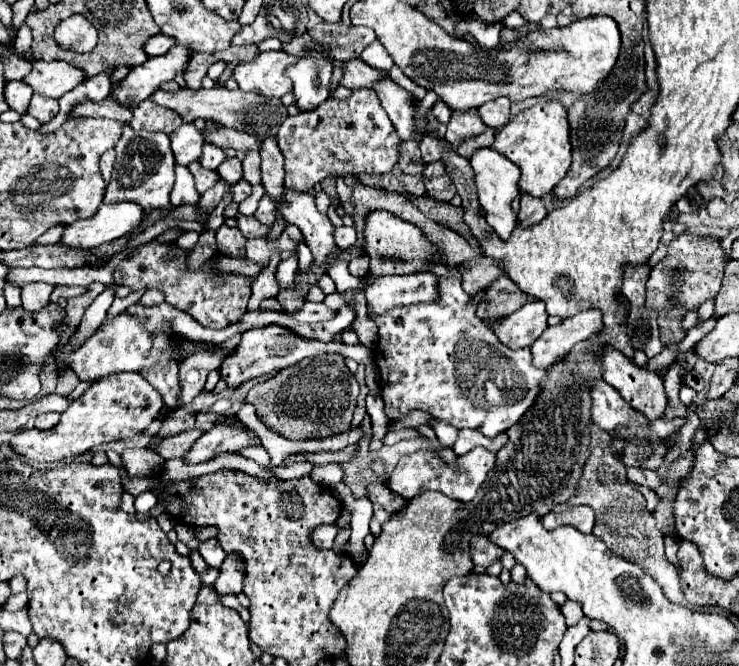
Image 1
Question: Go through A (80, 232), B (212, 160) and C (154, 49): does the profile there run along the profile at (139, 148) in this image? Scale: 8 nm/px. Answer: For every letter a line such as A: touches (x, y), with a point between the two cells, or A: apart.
A: touches (125, 202)
B: apart
C: apart

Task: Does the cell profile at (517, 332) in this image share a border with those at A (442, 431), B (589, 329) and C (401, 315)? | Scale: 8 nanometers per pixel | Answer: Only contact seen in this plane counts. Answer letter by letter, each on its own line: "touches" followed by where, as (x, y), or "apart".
A: apart
B: touches (538, 337)
C: touches (499, 339)

